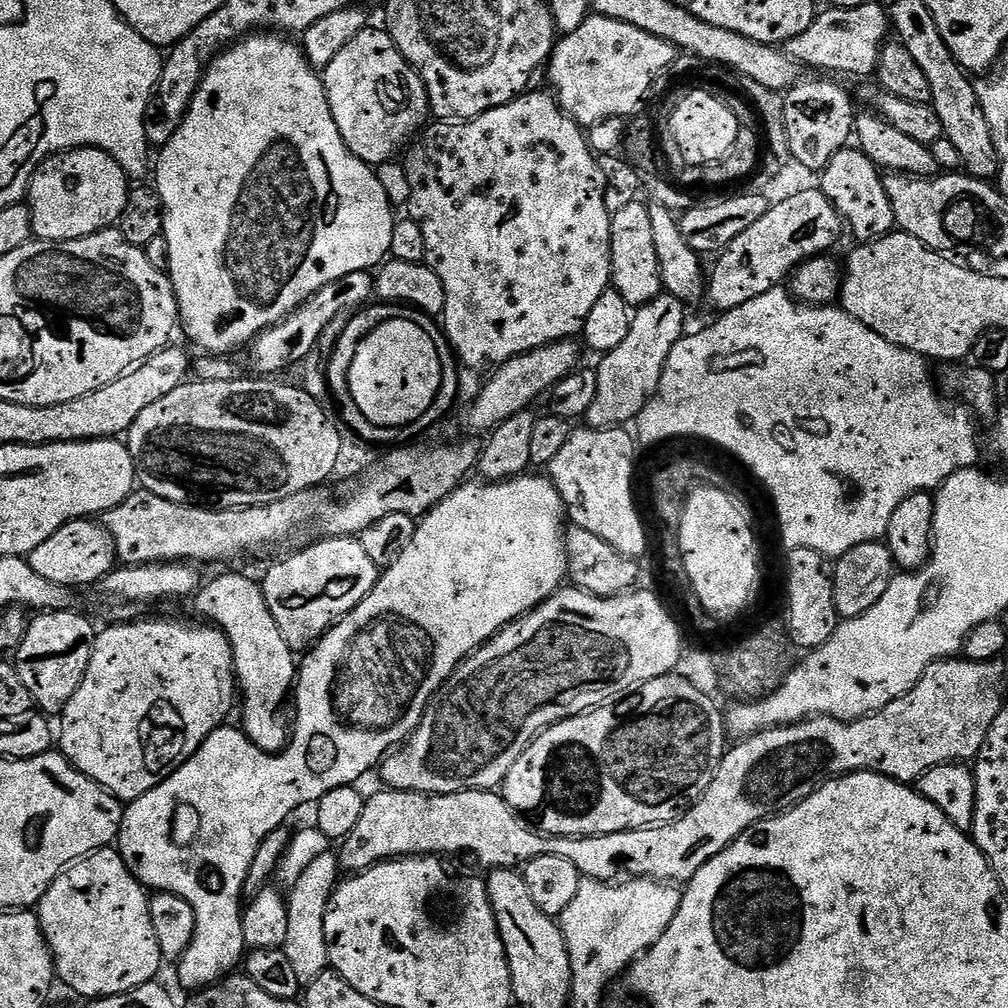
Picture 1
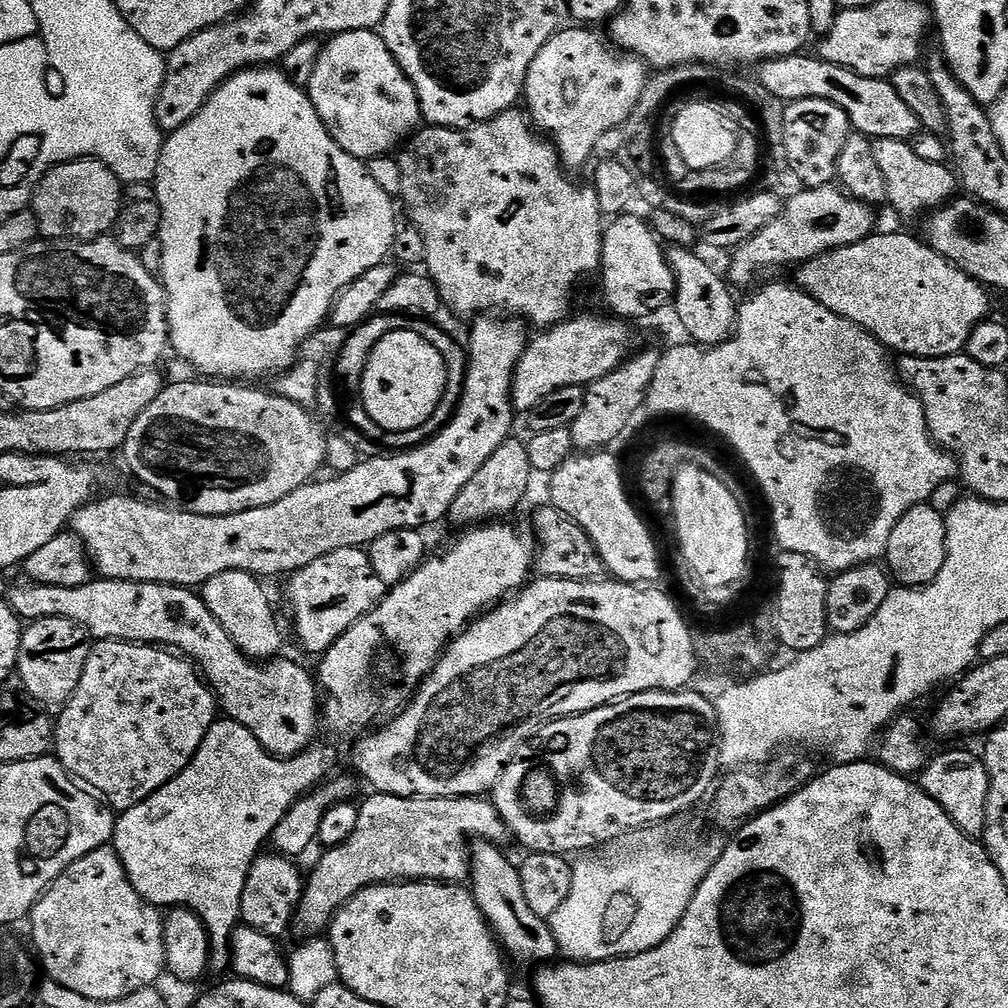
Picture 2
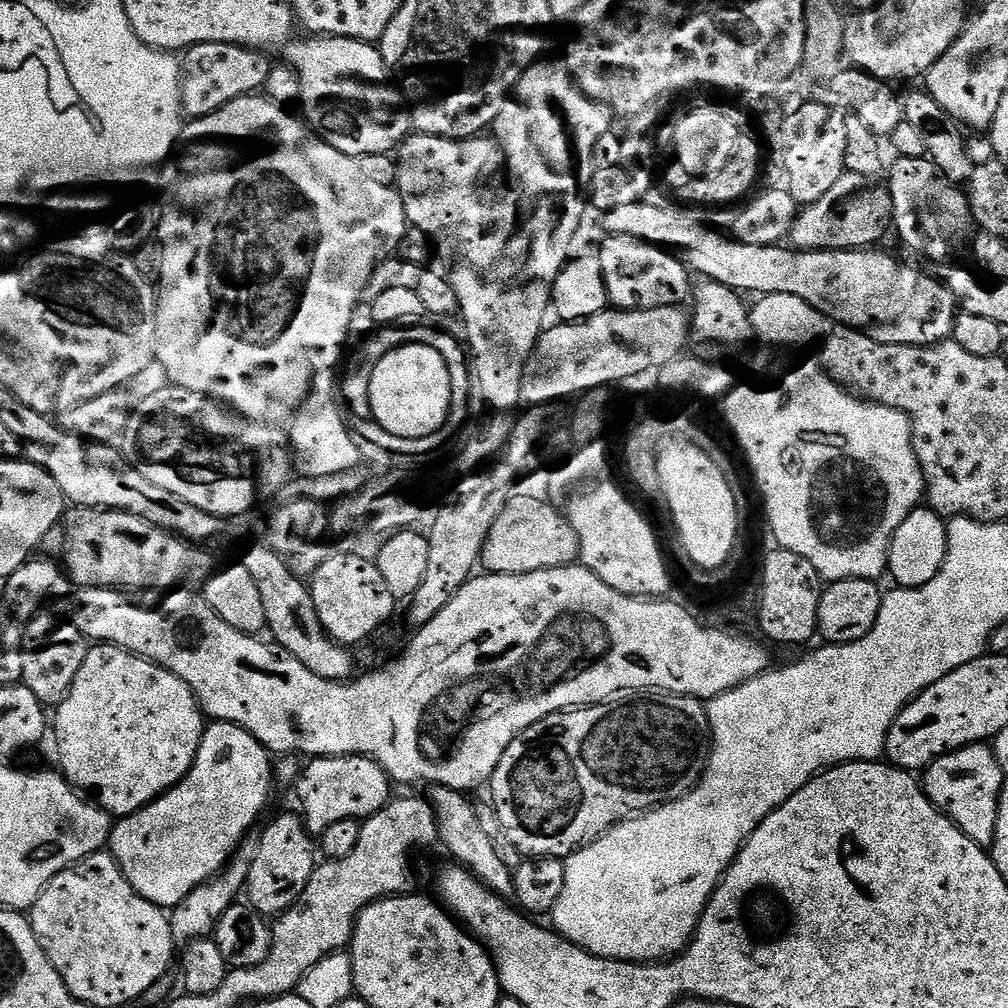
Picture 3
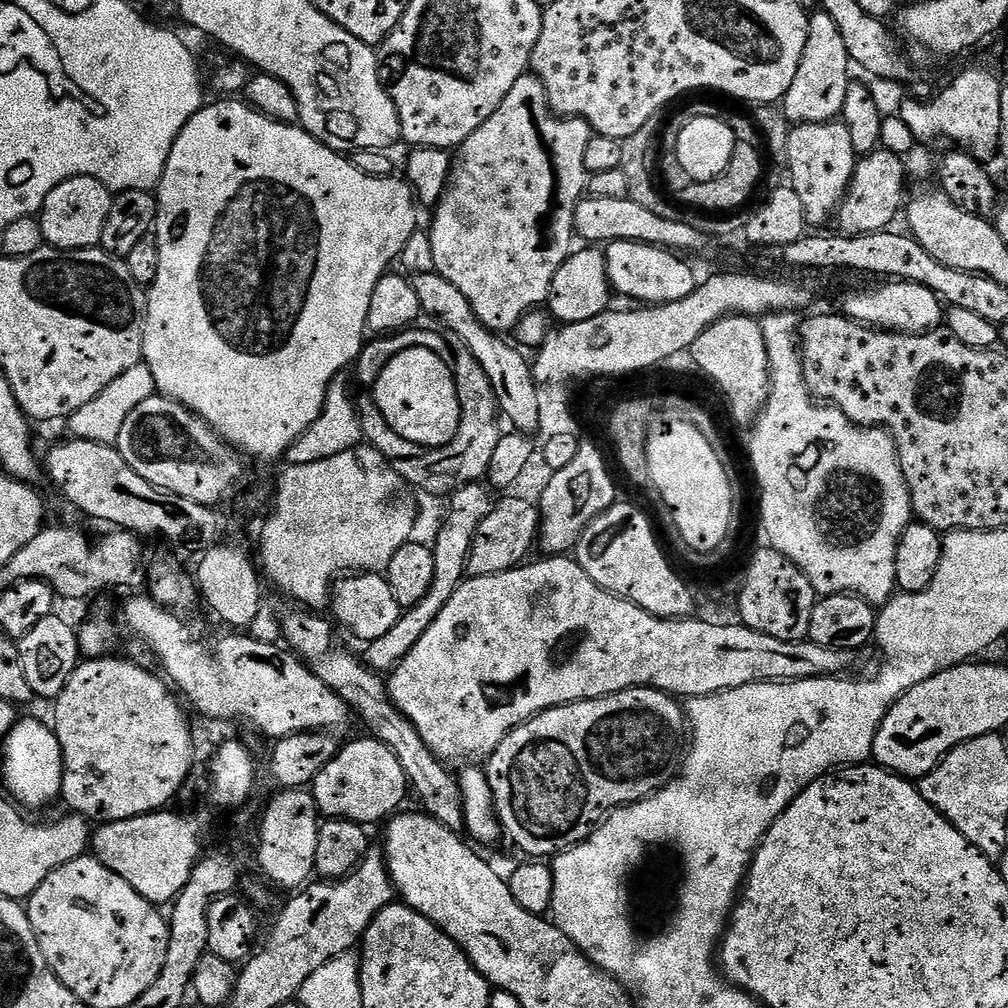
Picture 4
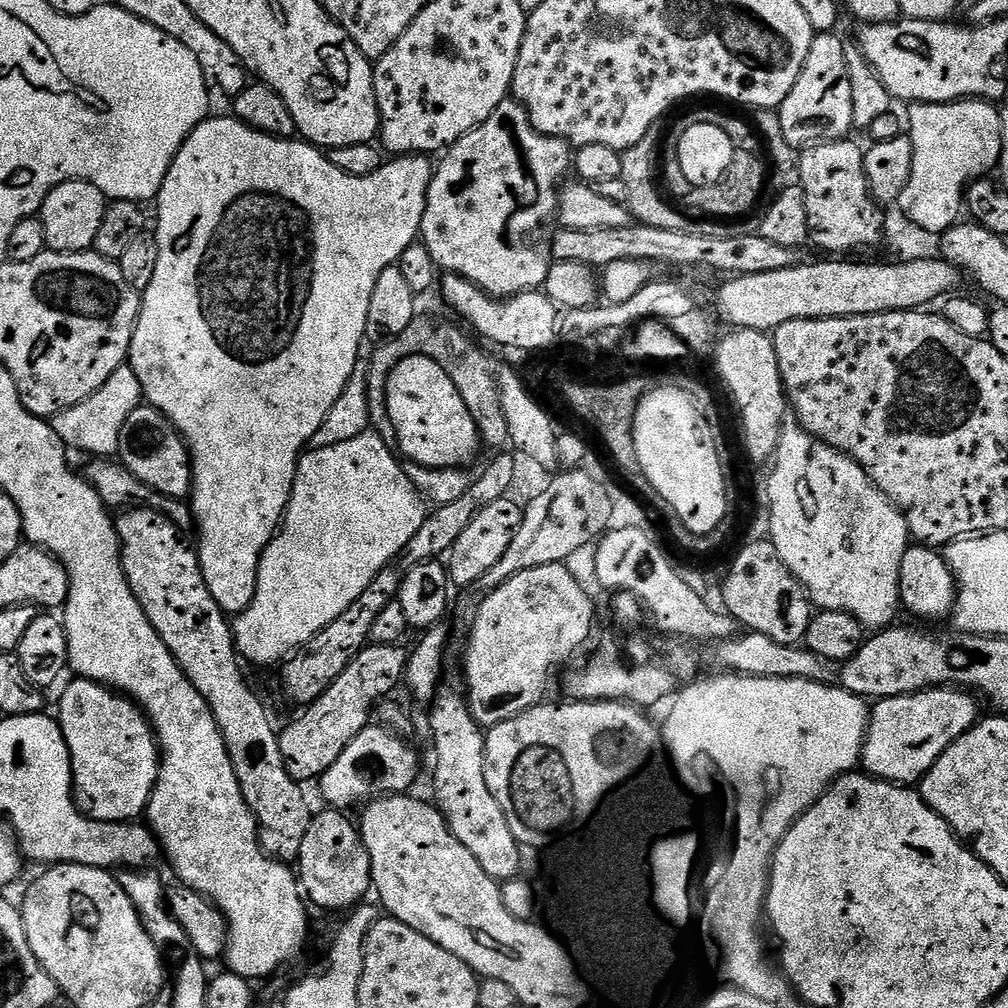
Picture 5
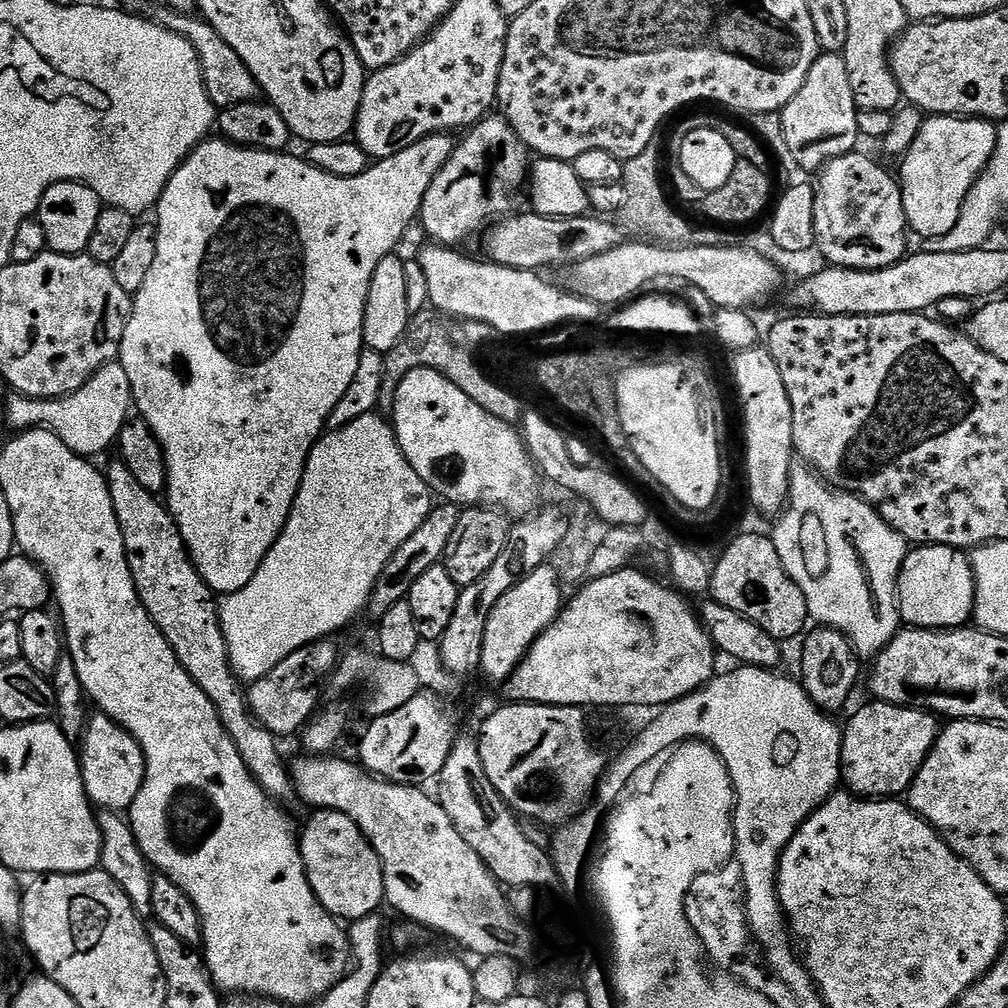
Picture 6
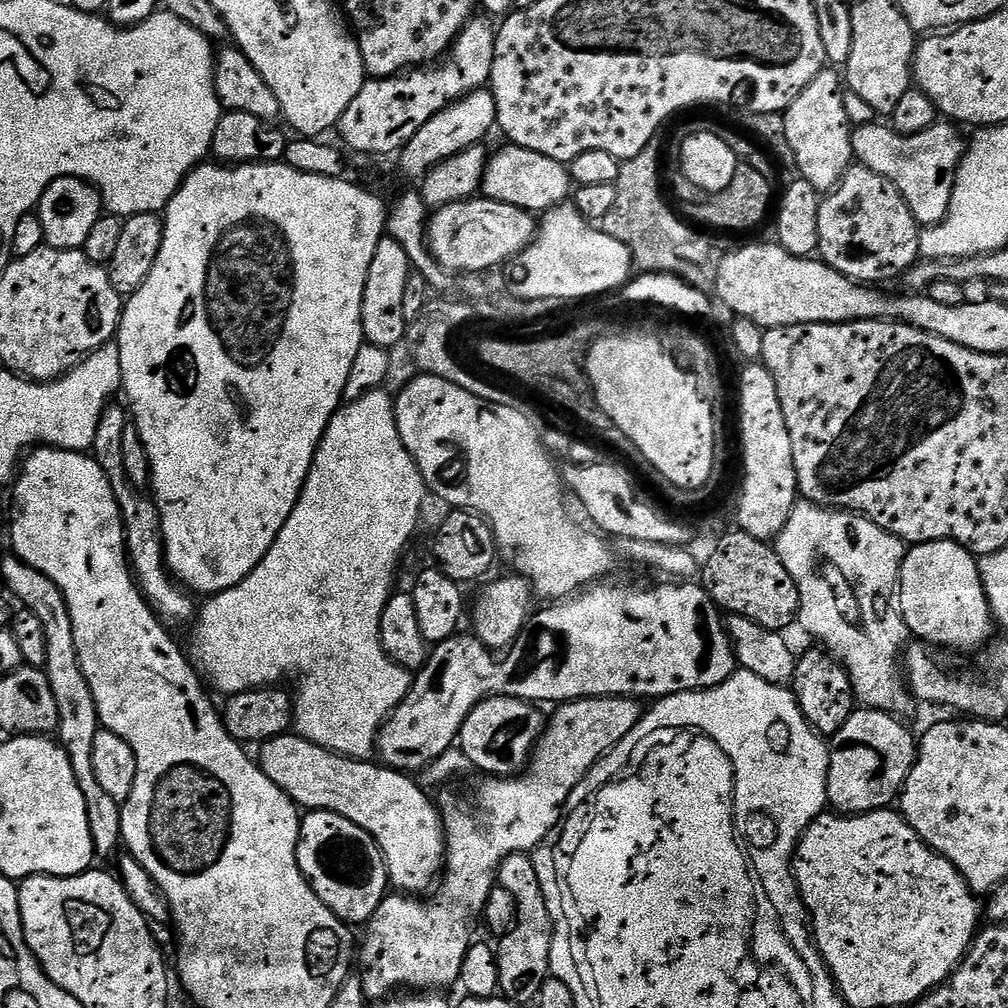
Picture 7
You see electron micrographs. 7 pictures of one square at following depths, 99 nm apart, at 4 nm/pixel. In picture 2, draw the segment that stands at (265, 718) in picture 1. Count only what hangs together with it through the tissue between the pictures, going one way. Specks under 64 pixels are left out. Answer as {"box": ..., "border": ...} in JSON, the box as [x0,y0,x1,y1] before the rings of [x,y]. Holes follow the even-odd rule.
{"box":[202,572,284,662],"border":[[[227,572],[210,578],[202,585],[202,595],[210,614],[222,622],[222,630],[230,634],[234,646],[250,659],[268,662],[281,655],[280,647],[284,640],[280,637],[280,624],[276,621],[276,612],[264,593],[259,579],[247,572]]]}

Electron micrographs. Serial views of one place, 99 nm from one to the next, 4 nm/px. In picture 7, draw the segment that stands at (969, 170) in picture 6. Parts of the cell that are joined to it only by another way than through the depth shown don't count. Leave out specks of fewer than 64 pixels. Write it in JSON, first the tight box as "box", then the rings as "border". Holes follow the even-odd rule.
{"box":[853,122,966,226],"border":[[[937,122],[918,134],[904,136],[884,124],[861,124],[853,131],[853,157],[859,167],[874,170],[874,174],[882,174],[882,178],[894,182],[906,206],[910,206],[910,214],[914,214],[917,224],[935,226],[942,223],[956,185],[956,172],[964,157],[966,140],[960,137],[961,129],[948,122]]]}

